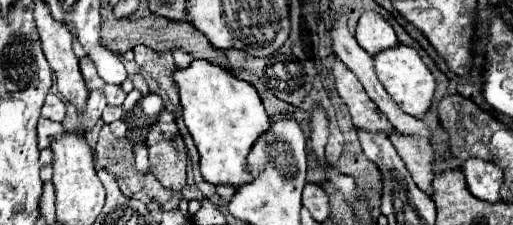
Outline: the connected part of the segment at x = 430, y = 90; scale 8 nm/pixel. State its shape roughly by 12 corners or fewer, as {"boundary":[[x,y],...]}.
{"boundary":[[412,46],[374,56],[384,90],[406,114],[424,116],[436,82]]}

